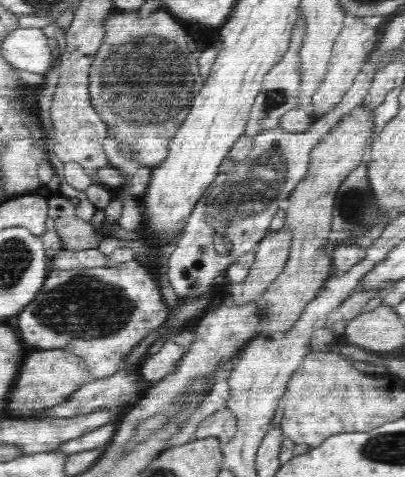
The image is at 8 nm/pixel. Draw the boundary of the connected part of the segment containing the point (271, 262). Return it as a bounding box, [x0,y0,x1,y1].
[239,226,291,304]

